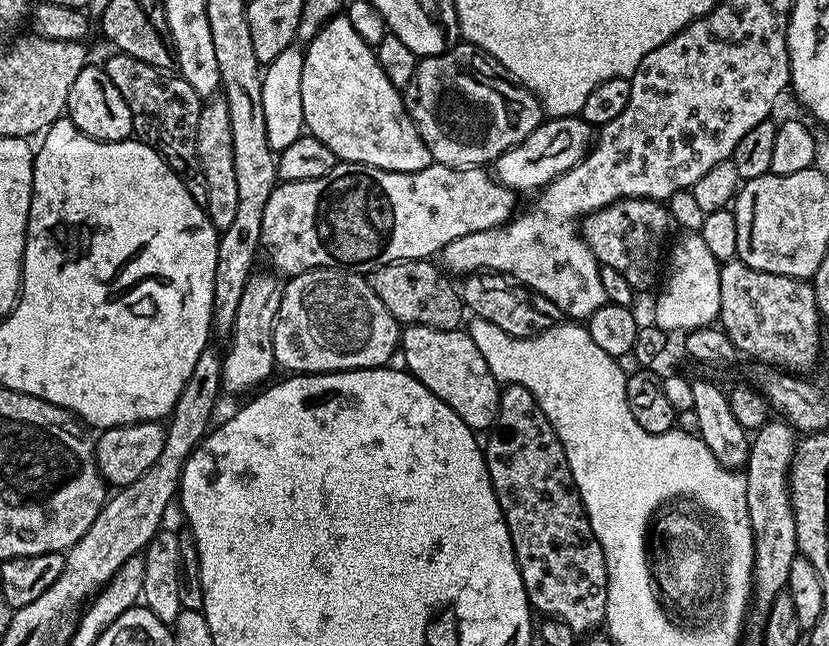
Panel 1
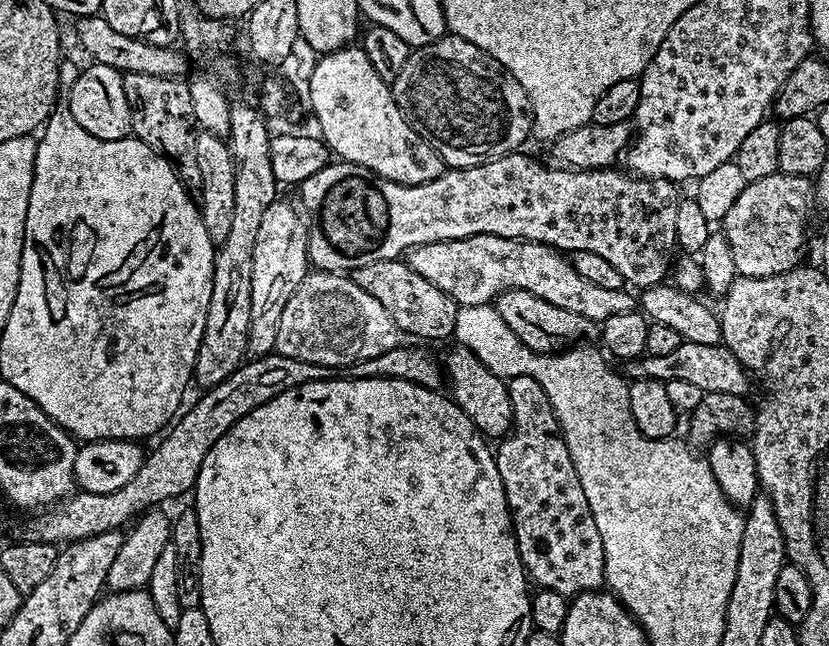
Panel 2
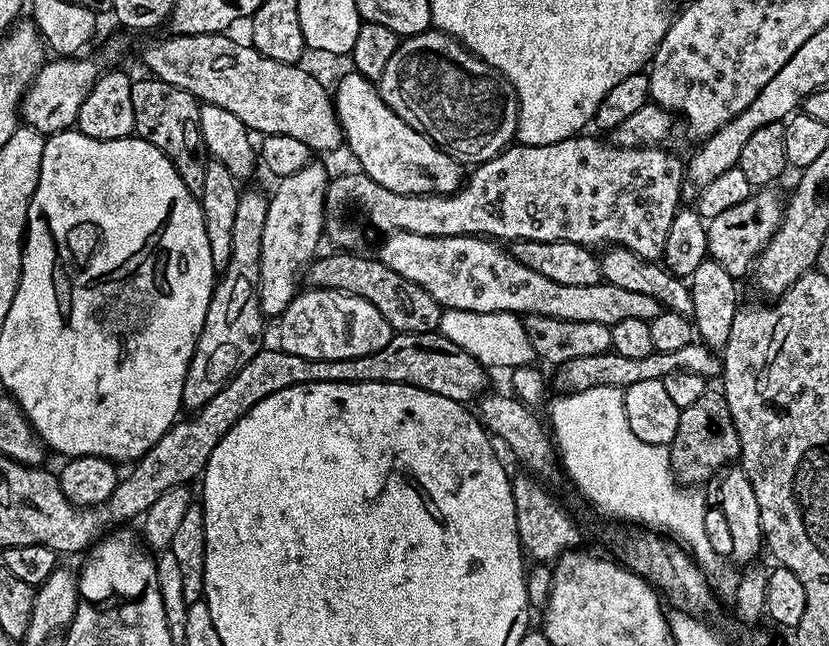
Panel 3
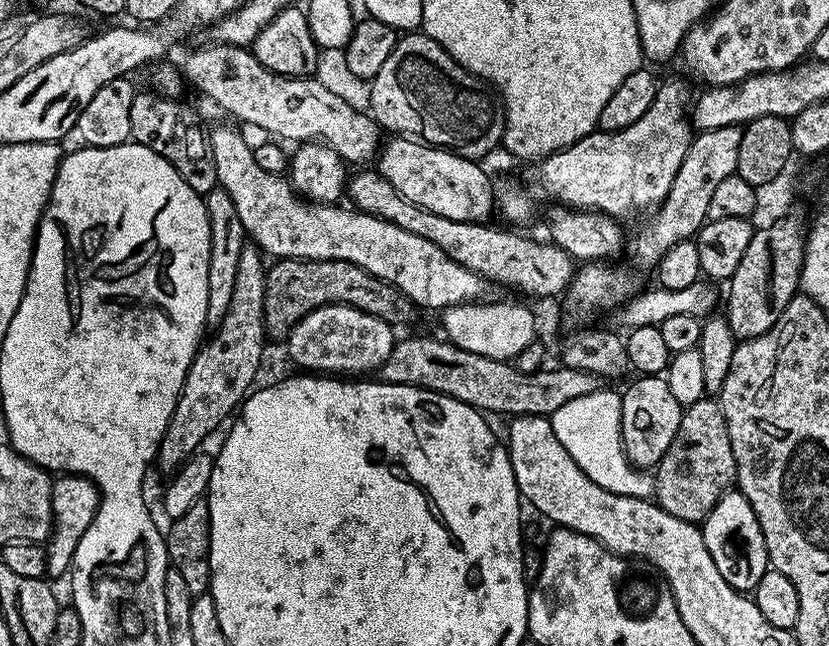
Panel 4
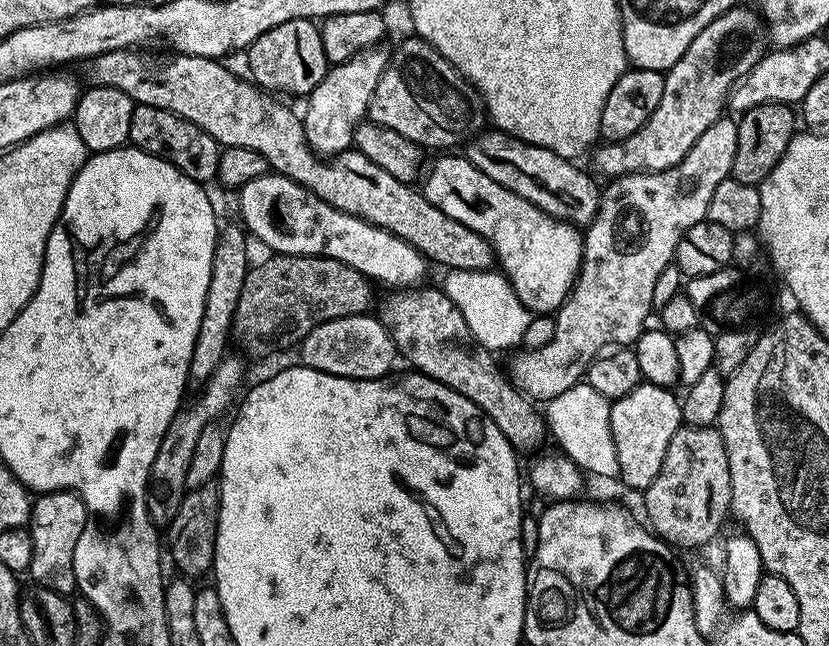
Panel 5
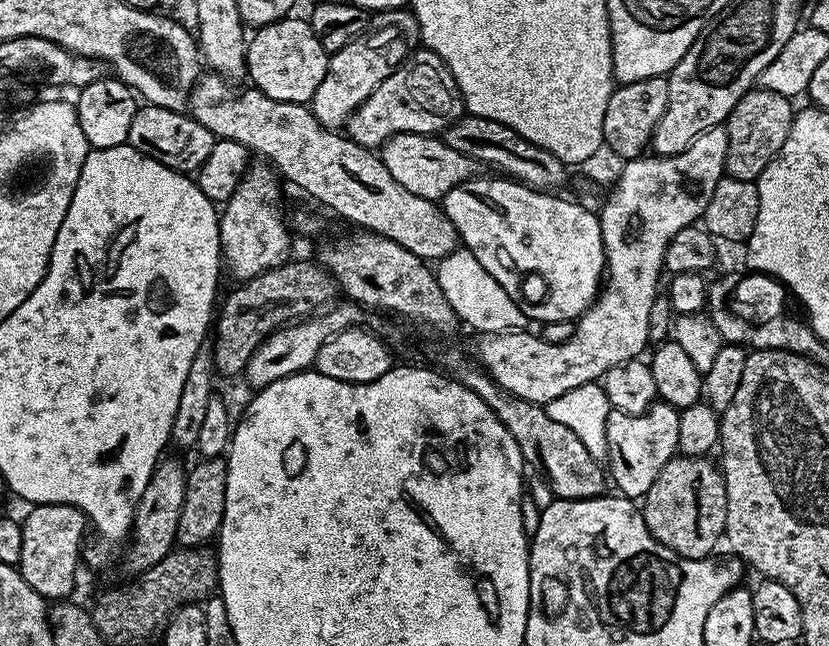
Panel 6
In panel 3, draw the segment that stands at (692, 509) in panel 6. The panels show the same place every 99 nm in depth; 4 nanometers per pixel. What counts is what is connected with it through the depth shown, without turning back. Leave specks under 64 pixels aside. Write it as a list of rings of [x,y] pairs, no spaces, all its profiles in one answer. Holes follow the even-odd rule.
[[[706,390],[702,398],[697,398],[693,404],[680,410],[678,430],[674,434],[668,453],[672,463],[672,472],[685,486],[707,485],[717,472],[722,472],[733,462],[739,461],[738,430],[734,426],[730,406],[726,406],[723,391]]]

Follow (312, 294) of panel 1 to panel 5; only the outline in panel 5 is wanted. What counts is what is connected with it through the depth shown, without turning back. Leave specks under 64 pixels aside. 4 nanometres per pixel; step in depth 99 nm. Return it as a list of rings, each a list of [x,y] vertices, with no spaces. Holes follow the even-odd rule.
[[[375,315],[347,316],[334,318],[330,322],[322,322],[306,334],[306,338],[298,345],[300,351],[299,363],[305,368],[322,370],[326,374],[334,374],[351,380],[379,380],[387,377],[393,371],[392,363],[398,360],[398,353],[384,323]]]

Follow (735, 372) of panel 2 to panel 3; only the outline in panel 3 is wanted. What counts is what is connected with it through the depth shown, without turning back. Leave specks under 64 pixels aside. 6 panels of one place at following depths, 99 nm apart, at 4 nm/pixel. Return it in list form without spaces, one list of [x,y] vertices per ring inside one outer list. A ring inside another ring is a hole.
[[[694,342],[690,346],[682,346],[671,354],[665,352],[651,352],[646,358],[622,358],[617,352],[603,352],[590,354],[590,358],[574,358],[566,362],[560,369],[560,380],[565,389],[581,392],[598,386],[626,389],[638,382],[663,380],[666,374],[674,374],[676,370],[690,370],[690,374],[698,374],[705,378],[719,377],[722,372],[722,360],[713,349],[703,342]]]

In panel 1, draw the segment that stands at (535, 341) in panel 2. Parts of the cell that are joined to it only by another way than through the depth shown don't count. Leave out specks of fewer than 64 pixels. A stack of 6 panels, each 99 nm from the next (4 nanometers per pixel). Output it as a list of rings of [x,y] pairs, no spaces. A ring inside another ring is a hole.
[[[485,271],[483,274],[469,274],[462,280],[462,295],[465,309],[473,317],[494,322],[498,330],[506,330],[511,336],[537,336],[553,324],[559,324],[562,313],[550,298],[538,294],[525,284],[517,284],[503,272]]]

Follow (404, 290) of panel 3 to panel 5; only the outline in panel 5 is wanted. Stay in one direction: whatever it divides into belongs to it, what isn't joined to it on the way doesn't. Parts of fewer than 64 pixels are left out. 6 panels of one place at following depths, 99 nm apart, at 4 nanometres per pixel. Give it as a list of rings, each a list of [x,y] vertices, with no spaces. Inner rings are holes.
[[[272,254],[261,264],[253,263],[246,274],[246,282],[242,282],[242,294],[238,297],[238,310],[234,310],[232,335],[235,343],[240,343],[239,351],[248,356],[272,356],[283,348],[299,345],[301,340],[322,322],[330,322],[334,318],[362,316],[373,311],[373,281],[363,276],[354,266],[346,266],[346,262],[338,262],[325,256],[281,256]]]

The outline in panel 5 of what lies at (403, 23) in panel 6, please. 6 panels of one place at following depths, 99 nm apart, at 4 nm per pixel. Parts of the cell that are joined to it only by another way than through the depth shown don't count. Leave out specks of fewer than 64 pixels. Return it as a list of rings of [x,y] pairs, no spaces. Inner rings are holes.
[[[384,46],[367,48],[341,64],[333,64],[318,86],[307,97],[308,109],[302,112],[306,142],[321,158],[337,156],[353,147],[354,133],[368,115],[368,104],[390,59]]]

